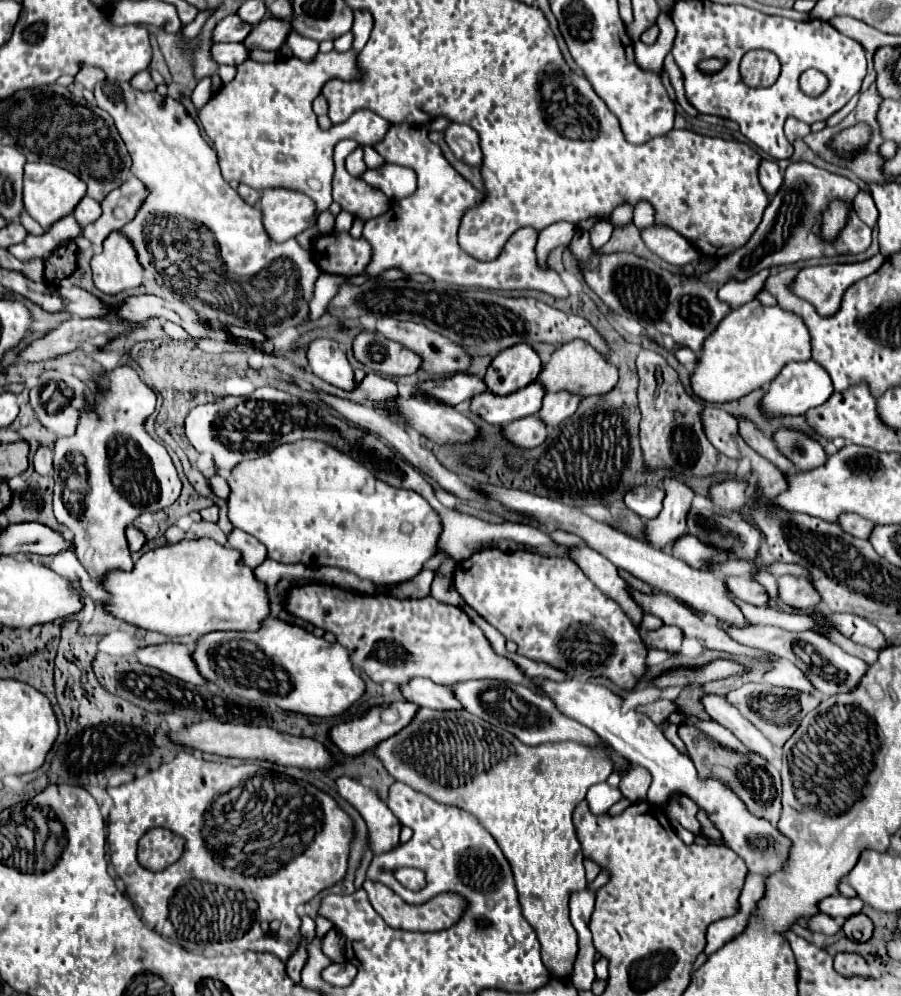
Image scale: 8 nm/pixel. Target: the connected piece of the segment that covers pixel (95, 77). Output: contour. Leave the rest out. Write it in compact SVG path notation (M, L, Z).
M84 65L84 69L80 69L80 73L76 73L74 81L84 85L86 89L94 89L96 83L100 83L104 79L104 71L92 67L92 65Z

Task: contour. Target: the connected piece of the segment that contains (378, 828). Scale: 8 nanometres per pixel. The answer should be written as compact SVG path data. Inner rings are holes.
M340 777L336 781L338 793L354 805L354 809L364 817L370 831L370 847L374 853L392 851L400 839L400 821L388 809L388 805L378 797L374 789L360 785L360 781L350 777Z

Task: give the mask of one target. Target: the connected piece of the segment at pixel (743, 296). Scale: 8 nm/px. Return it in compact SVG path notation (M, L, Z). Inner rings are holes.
M762 269L760 273L748 277L746 281L736 281L736 279L728 279L720 291L718 291L718 297L722 301L726 301L730 307L740 307L748 301L754 299L754 295L762 289L766 277L770 275L770 269Z

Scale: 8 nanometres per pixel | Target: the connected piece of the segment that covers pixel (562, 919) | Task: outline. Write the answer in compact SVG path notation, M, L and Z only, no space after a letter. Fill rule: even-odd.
M422 707L408 727L380 743L374 753L396 781L440 803L470 811L480 819L512 865L522 913L538 935L544 965L554 977L570 977L578 953L578 937L568 917L568 899L574 891L582 891L588 885L582 865L584 853L576 837L572 813L576 805L586 799L586 791L592 785L604 783L610 777L612 761L608 761L608 751L600 753L600 749L588 749L586 745L576 745L576 741L528 747L506 729L490 725L468 711L436 711Z

